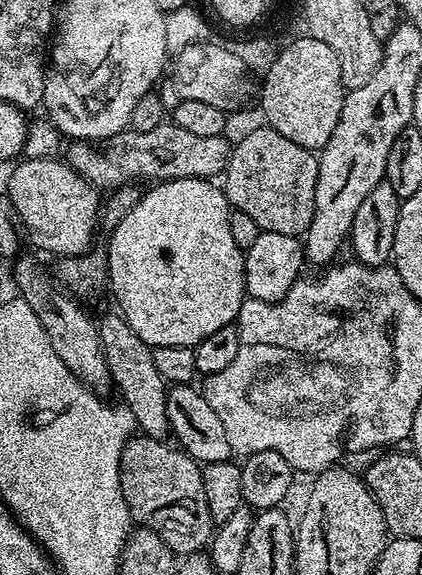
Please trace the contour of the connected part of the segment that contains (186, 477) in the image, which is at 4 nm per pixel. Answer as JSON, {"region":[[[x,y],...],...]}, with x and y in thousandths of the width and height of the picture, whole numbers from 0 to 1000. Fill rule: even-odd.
{"region":[[[334,753],[310,757],[284,788],[284,857],[303,878],[310,904],[329,918],[370,927],[370,934],[379,934],[415,967],[457,965],[495,946],[512,913],[493,892],[493,868],[483,864],[479,812],[410,769],[363,763]]]}

